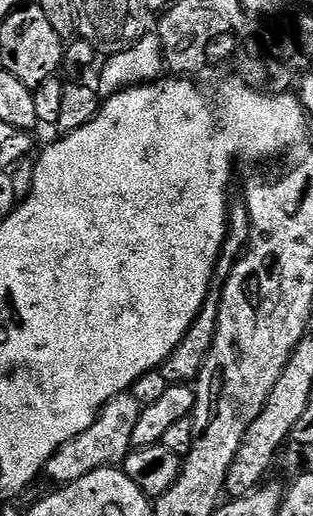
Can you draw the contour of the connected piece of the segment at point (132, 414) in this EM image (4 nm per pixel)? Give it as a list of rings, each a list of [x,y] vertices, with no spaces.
[[[132,394],[118,395],[116,399],[112,399],[106,407],[101,409],[101,414],[91,425],[91,429],[87,429],[82,435],[75,437],[72,443],[62,447],[49,459],[44,474],[50,475],[57,482],[54,484],[64,485],[79,481],[79,477],[83,477],[87,473],[95,473],[95,469],[120,464],[134,446],[133,430],[142,410],[142,404]]]

